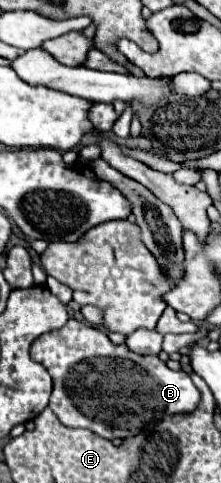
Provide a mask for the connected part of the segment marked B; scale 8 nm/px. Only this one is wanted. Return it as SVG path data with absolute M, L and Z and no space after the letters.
M69 320L63 328L39 336L39 338L33 342L33 346L31 346L31 356L33 356L33 360L41 362L41 364L47 368L47 372L51 374L51 378L53 378L53 394L51 394L49 408L55 412L55 416L61 420L61 424L65 424L65 426L69 426L69 428L87 428L87 430L91 430L91 432L95 432L97 436L107 438L107 440L113 440L113 438L129 438L129 436L141 434L143 430L145 430L145 432L151 432L151 430L163 420L163 416L193 412L193 410L197 408L199 400L201 400L201 392L199 392L197 386L191 382L189 374L185 374L183 370L173 372L173 370L169 370L169 368L165 366L165 362L161 362L157 356L141 356L141 354L131 352L125 344L113 344L113 342L107 338L107 332L105 332L105 330L87 326L87 324L79 322L79 320Z

